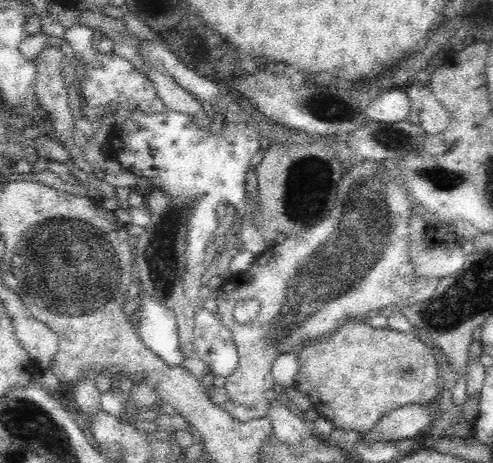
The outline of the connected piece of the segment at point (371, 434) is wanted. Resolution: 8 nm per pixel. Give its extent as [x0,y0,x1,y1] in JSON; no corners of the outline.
[357,404,432,443]

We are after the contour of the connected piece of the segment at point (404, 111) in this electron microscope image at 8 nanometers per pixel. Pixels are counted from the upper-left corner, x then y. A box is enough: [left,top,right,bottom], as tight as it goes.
[363,88,411,123]

